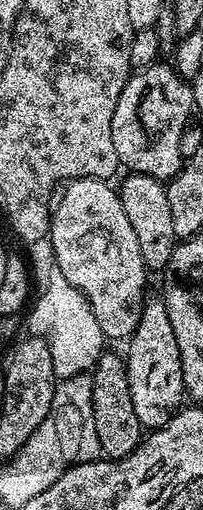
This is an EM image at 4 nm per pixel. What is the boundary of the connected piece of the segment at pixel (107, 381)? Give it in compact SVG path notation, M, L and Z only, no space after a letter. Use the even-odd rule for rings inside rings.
M111 350L104 351L90 373L93 390L93 426L97 426L97 442L100 453L108 460L120 460L133 454L145 435L143 423L133 411L133 394L129 394L127 362Z

